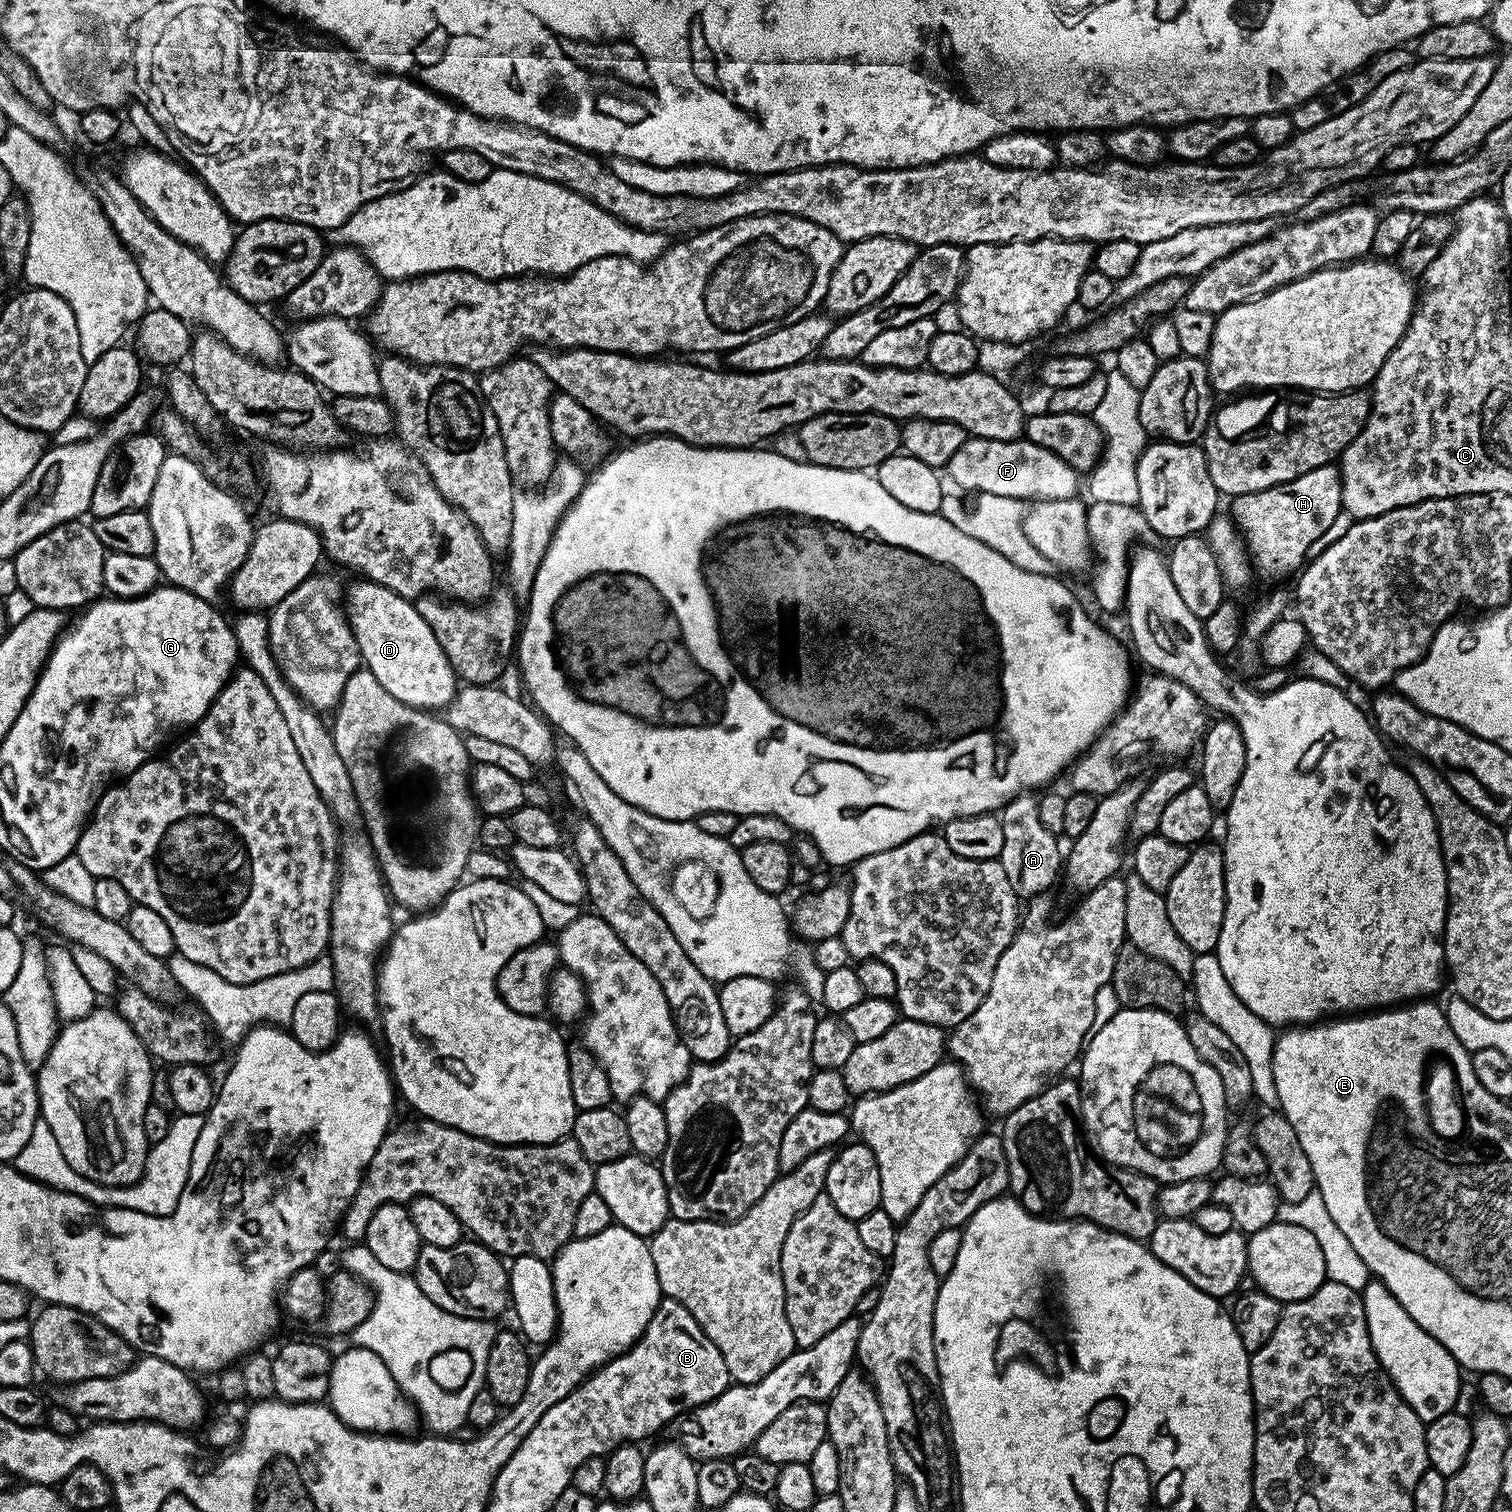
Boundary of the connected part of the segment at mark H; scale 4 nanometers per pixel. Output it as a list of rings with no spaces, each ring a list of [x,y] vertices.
[[[1335,463],[1318,466],[1318,470],[1310,470],[1298,478],[1285,484],[1270,486],[1270,490],[1258,490],[1254,494],[1242,494],[1231,497],[1230,515],[1236,528],[1244,538],[1244,547],[1248,549],[1251,567],[1260,576],[1268,580],[1280,580],[1283,576],[1299,573],[1308,560],[1307,550],[1312,542],[1326,533],[1334,520],[1342,511],[1342,482],[1340,470]]]

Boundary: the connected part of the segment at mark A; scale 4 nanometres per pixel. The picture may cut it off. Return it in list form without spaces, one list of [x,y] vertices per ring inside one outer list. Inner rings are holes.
[[[1021,794],[1004,805],[998,813],[1003,835],[999,862],[1010,878],[1010,886],[1014,886],[1020,898],[1045,895],[1049,891],[1047,888],[1058,880],[1062,872],[1062,848],[1060,852],[1057,833],[1042,826],[1042,818],[1038,818],[1039,805],[1040,801],[1035,795]]]

